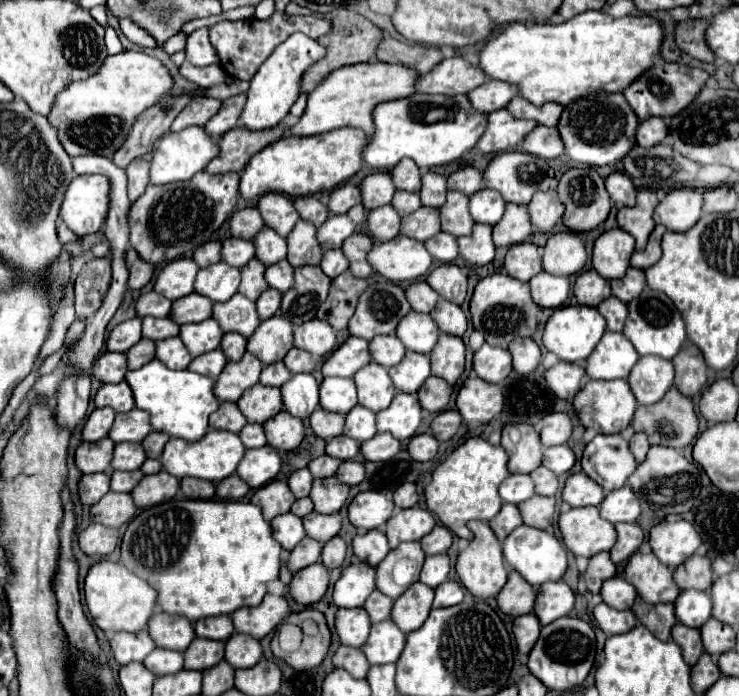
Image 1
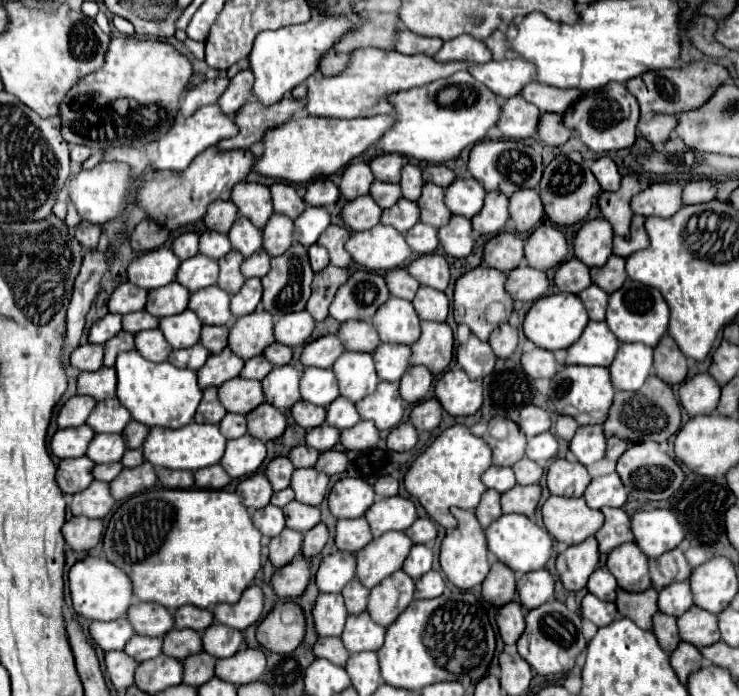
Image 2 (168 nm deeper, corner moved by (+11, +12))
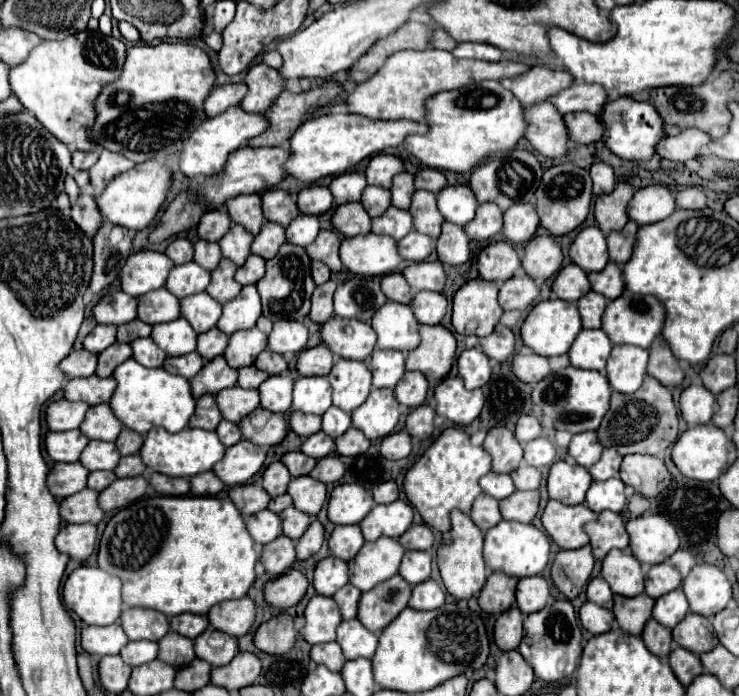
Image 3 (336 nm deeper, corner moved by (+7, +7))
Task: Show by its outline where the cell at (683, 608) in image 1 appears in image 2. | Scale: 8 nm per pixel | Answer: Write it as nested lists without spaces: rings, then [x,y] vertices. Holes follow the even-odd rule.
[[[676,582],[660,590],[658,596],[658,608],[664,614],[672,616],[682,616],[690,606],[692,606],[692,592],[688,582]]]

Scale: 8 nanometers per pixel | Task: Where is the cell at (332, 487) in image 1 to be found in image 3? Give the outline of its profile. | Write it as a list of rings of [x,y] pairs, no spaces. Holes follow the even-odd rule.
[[[308,475],[294,477],[286,493],[292,497],[292,505],[310,517],[316,517],[326,501],[326,485]]]

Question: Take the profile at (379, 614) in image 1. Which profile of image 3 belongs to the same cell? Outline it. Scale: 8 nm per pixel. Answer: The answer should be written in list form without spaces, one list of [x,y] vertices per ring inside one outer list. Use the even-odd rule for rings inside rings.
[[[344,585],[340,587],[340,591],[336,591],[332,595],[332,599],[336,601],[336,605],[340,605],[340,613],[344,619],[354,619],[356,611],[358,611],[358,601],[360,601],[362,591],[356,589],[354,585]]]

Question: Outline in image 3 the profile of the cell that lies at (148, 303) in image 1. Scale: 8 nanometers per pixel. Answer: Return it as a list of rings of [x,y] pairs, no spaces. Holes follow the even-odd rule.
[[[116,291],[104,295],[94,307],[92,307],[94,319],[100,325],[124,325],[132,319],[136,319],[136,299],[124,291]]]

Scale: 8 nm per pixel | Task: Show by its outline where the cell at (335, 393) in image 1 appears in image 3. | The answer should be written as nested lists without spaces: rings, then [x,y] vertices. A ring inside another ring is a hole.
[[[298,377],[292,393],[292,409],[322,415],[332,405],[332,389],[326,377]]]

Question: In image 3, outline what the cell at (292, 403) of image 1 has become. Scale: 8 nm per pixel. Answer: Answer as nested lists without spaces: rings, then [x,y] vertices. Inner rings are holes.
[[[274,375],[260,385],[260,407],[272,413],[286,413],[292,405],[292,385],[294,381],[288,375]]]

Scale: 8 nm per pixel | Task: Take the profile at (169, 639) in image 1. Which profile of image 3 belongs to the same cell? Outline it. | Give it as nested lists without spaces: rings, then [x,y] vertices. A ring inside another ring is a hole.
[[[138,607],[124,609],[120,625],[130,641],[140,641],[140,639],[158,641],[170,629],[166,615],[154,609],[138,609]]]

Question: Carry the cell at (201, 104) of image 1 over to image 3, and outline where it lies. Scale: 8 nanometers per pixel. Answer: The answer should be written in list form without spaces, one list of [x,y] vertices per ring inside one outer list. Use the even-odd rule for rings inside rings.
[[[230,83],[230,85],[218,85],[212,95],[206,99],[204,109],[208,117],[216,117],[220,113],[224,113],[228,107],[236,107],[240,105],[240,101],[244,99],[244,95],[248,93],[246,83]]]

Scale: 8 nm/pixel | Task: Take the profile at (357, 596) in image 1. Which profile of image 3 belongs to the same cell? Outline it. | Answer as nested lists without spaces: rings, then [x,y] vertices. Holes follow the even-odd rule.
[[[338,557],[322,559],[314,569],[312,585],[318,595],[334,595],[342,585],[348,583],[348,565]]]

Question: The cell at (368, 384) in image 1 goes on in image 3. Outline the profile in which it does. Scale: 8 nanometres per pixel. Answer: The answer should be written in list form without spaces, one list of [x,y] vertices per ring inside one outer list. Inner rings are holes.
[[[338,359],[332,373],[328,373],[328,381],[332,387],[332,403],[348,413],[360,407],[372,389],[372,375],[366,363],[352,359]]]

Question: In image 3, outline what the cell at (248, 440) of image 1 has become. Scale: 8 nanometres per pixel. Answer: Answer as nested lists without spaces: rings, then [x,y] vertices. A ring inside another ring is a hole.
[[[220,421],[220,425],[216,427],[216,433],[222,441],[224,447],[230,447],[234,443],[240,441],[240,431],[238,431],[238,425],[236,423],[228,423],[228,421]]]

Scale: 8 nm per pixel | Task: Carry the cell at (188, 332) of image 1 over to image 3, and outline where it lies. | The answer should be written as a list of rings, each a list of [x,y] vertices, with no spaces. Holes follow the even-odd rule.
[[[184,317],[152,327],[152,339],[166,355],[192,353],[196,349],[196,337],[198,335]]]

